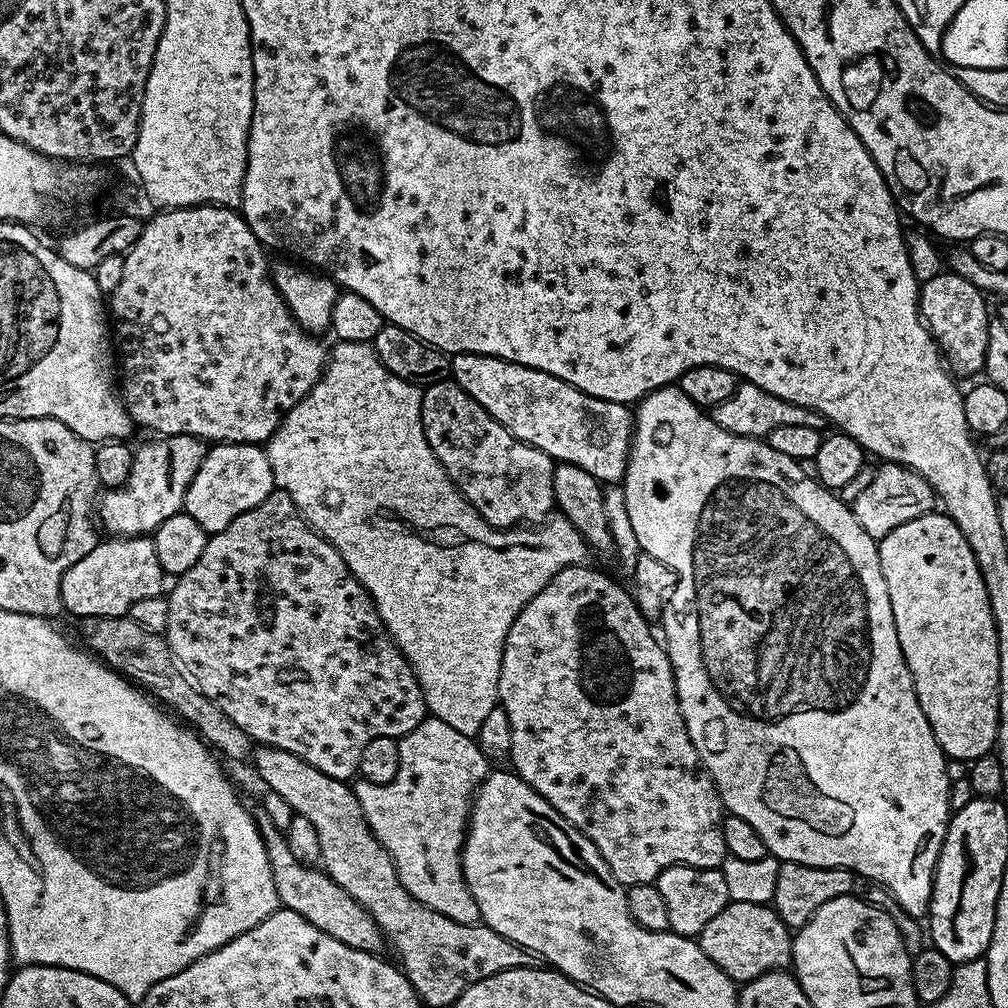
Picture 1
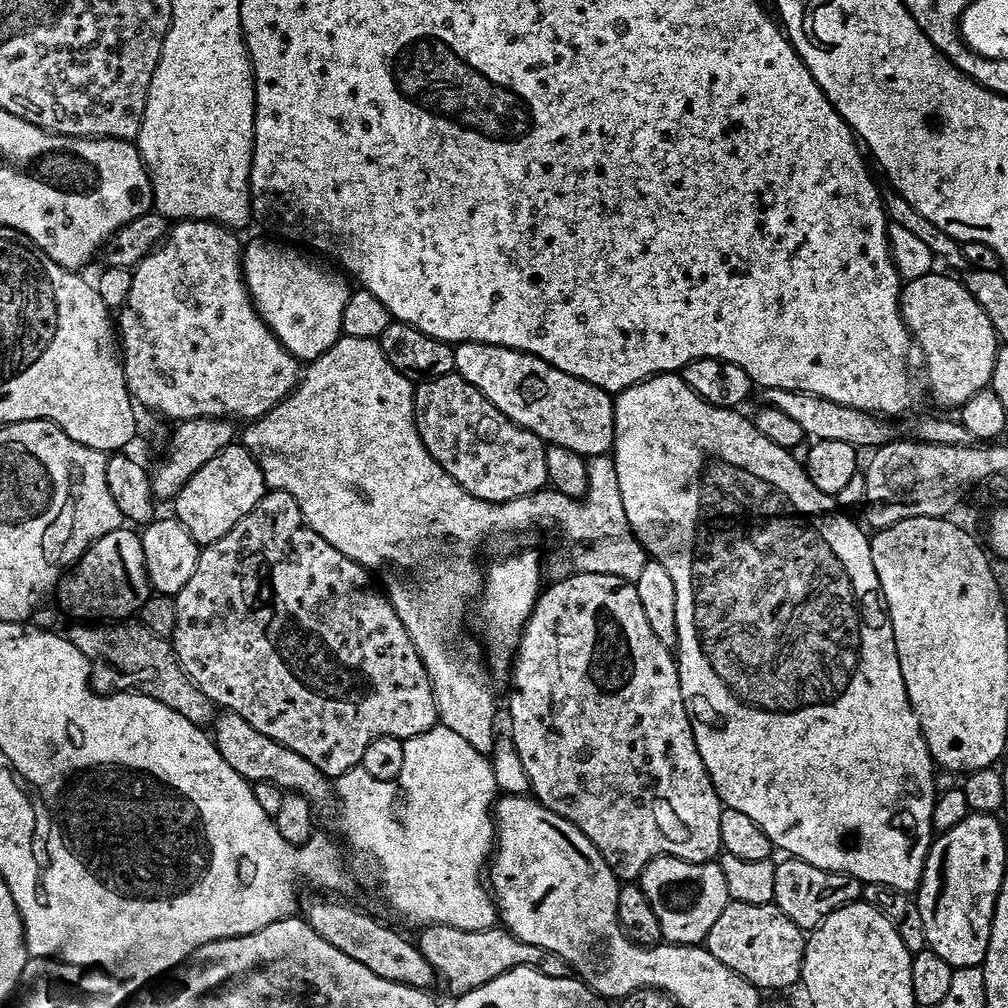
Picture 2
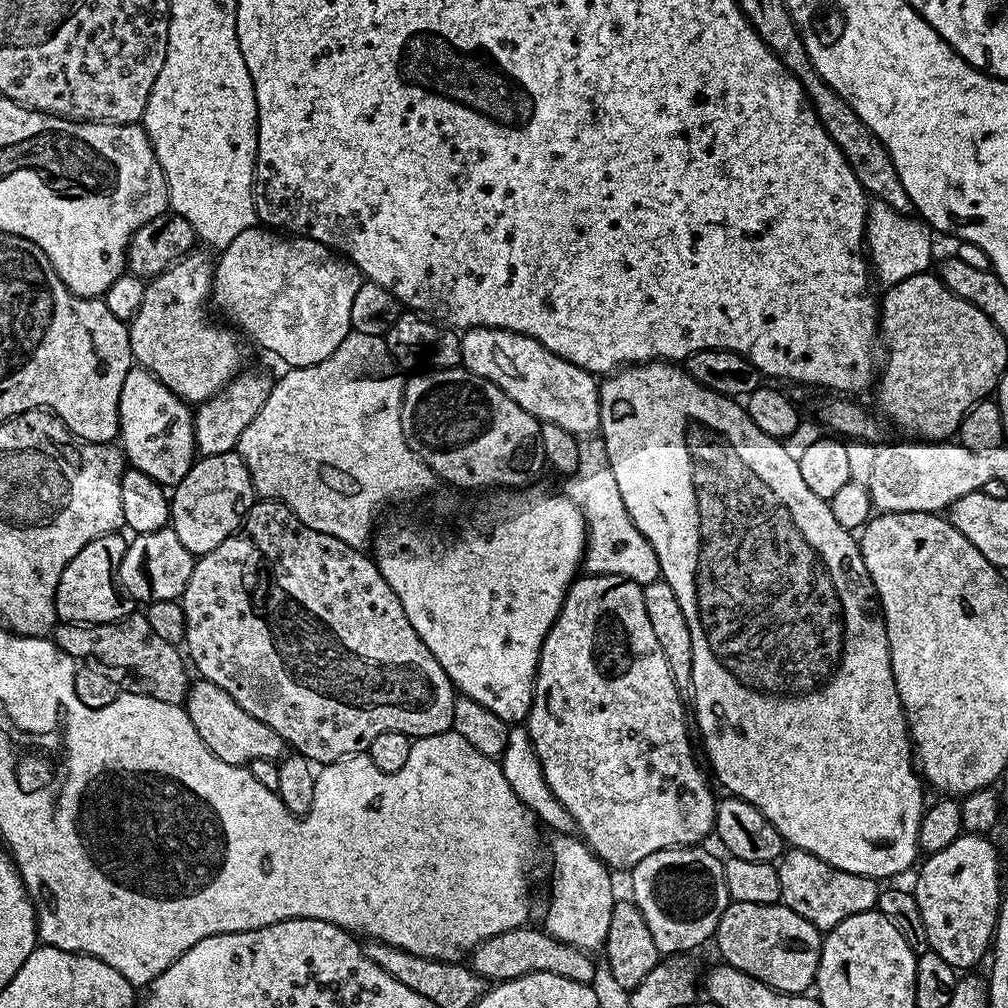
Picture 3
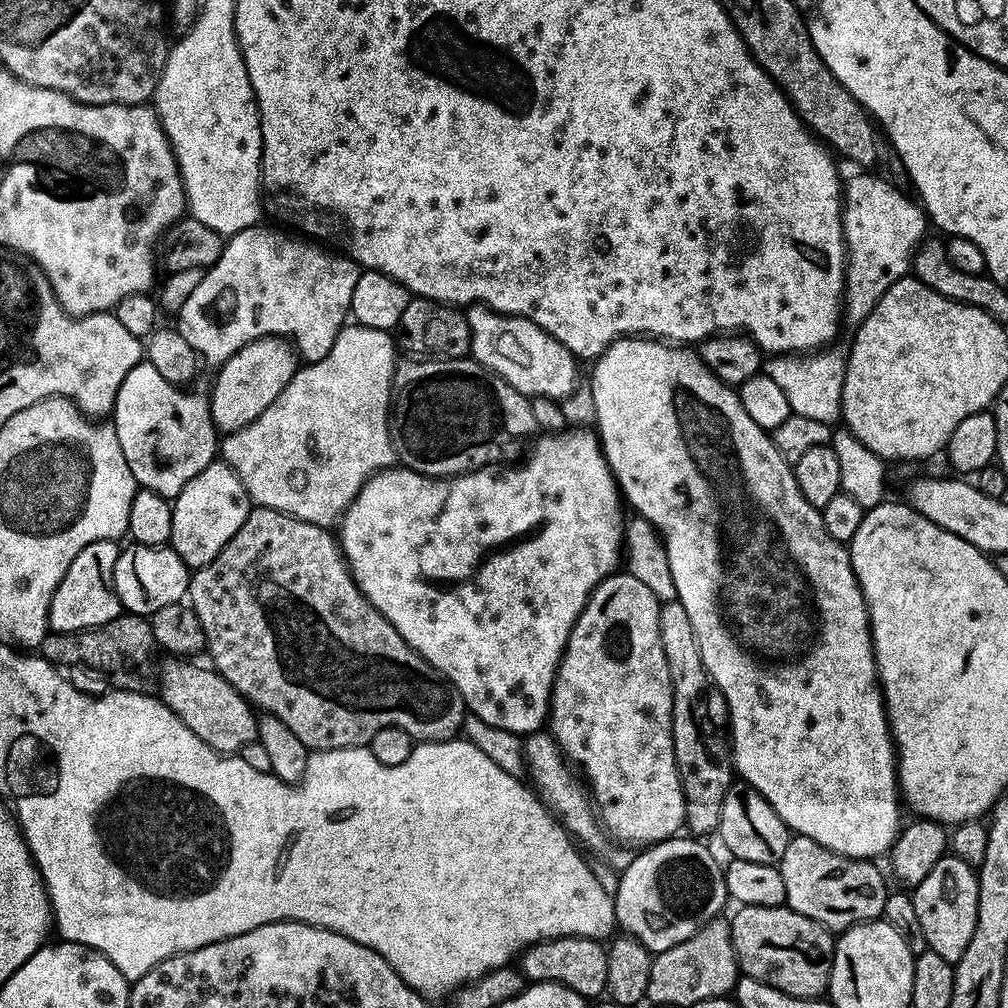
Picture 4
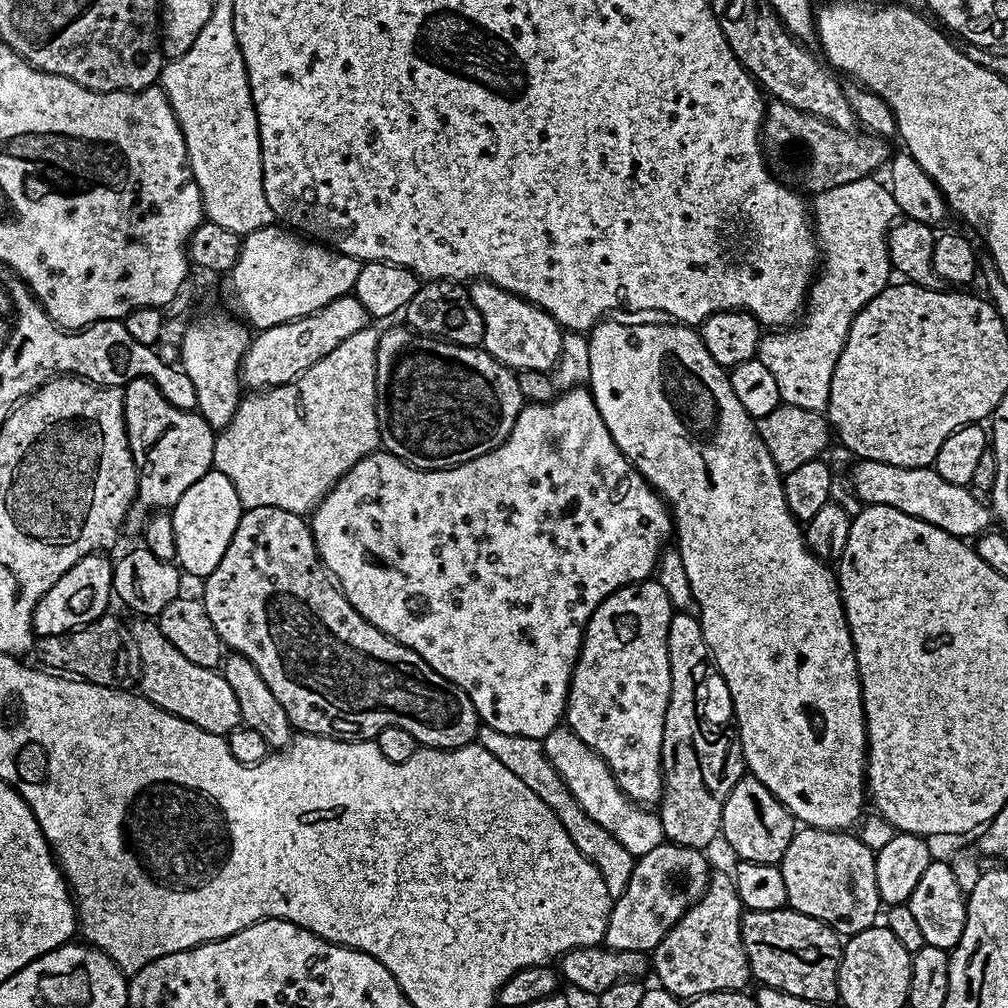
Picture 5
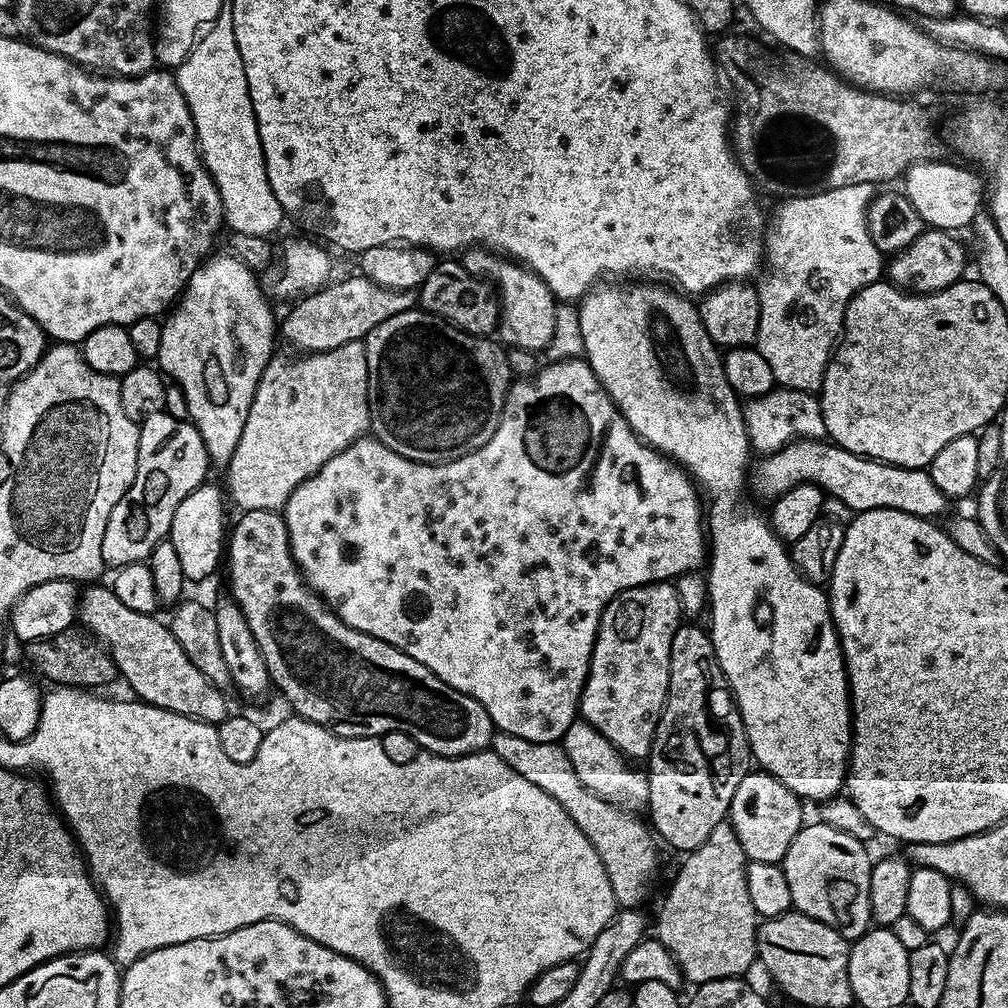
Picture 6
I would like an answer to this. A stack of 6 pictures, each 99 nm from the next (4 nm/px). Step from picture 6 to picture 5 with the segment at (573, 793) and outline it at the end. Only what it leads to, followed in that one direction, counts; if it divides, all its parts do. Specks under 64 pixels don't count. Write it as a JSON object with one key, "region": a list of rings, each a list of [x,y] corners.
{"region":[[[487,726],[481,727],[478,743],[490,750],[490,754],[494,754],[494,758],[498,758],[498,762],[502,762],[506,770],[511,770],[521,782],[526,782],[526,786],[530,786],[530,790],[534,790],[534,794],[538,794],[538,798],[542,798],[542,802],[546,802],[546,806],[554,810],[558,822],[562,822],[566,834],[570,834],[570,842],[574,842],[574,846],[582,850],[584,857],[594,862],[598,874],[602,874],[606,890],[610,890],[614,898],[620,896],[630,882],[634,853],[626,850],[626,846],[622,846],[622,842],[615,840],[606,830],[602,830],[602,826],[598,826],[598,822],[594,822],[594,818],[590,818],[586,810],[578,806],[578,802],[562,782],[558,770],[554,770],[554,766],[546,758],[543,743],[534,738],[502,734],[502,730],[494,730]]]}

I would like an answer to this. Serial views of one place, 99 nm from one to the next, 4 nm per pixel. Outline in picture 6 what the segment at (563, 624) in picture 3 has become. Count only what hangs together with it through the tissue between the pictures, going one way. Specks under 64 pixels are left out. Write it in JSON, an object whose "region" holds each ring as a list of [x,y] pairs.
{"region":[[[672,582],[627,588],[600,615],[578,716],[633,761],[647,761],[652,751],[656,724],[668,693],[670,642],[681,623],[680,593]]]}

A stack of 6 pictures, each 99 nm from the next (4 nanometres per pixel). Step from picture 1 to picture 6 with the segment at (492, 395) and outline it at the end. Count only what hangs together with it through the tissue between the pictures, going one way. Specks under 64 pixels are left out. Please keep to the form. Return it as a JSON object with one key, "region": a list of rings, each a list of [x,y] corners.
{"region":[[[473,246],[463,253],[462,263],[464,269],[472,276],[478,276],[481,280],[494,286],[498,293],[500,302],[500,326],[498,336],[505,345],[513,348],[525,348],[526,351],[533,354],[544,350],[548,343],[551,342],[551,334],[554,332],[555,314],[558,301],[552,292],[546,286],[546,282],[542,278],[538,278],[538,274],[534,274],[524,265],[516,263],[515,260],[507,259],[487,248]]]}

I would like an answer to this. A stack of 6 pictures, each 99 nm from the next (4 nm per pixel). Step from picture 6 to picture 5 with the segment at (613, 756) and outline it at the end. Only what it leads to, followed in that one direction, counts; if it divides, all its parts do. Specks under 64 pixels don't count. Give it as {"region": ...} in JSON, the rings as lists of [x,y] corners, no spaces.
{"region":[[[561,726],[550,730],[550,734],[544,736],[542,743],[546,758],[552,763],[554,770],[558,770],[562,782],[570,790],[578,806],[582,806],[582,810],[586,810],[586,814],[594,818],[598,826],[602,826],[602,830],[622,842],[626,850],[643,854],[665,843],[659,815],[651,807],[631,800],[618,786],[610,766],[606,766],[603,758],[594,750],[590,750],[590,746],[586,746],[586,742],[578,738],[578,734],[574,734],[567,726]]]}

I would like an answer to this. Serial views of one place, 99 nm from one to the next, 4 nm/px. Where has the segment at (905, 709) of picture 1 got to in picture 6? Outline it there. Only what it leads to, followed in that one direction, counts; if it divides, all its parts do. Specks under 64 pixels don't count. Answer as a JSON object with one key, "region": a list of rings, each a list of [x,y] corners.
{"region":[[[632,282],[632,285],[630,285],[628,288],[628,292],[623,292],[623,290],[620,289],[616,284],[619,283],[601,283],[599,286],[593,287],[592,291],[579,301],[578,309],[581,318],[582,342],[584,343],[583,355],[586,357],[589,366],[594,370],[594,374],[602,382],[604,389],[607,390],[608,396],[618,406],[618,410],[626,418],[626,422],[630,427],[633,428],[633,430],[636,431],[636,435],[639,436],[640,439],[644,441],[644,443],[651,446],[651,448],[655,448],[657,452],[663,452],[665,456],[675,460],[676,463],[679,464],[680,467],[692,477],[697,489],[699,489],[699,491],[702,493],[703,499],[706,501],[706,536],[710,541],[710,551],[706,556],[706,569],[708,568],[708,572],[706,571],[706,579],[708,581],[708,608],[710,609],[710,613],[712,612],[712,628],[710,627],[710,635],[712,638],[712,645],[716,651],[715,663],[717,665],[720,664],[721,670],[724,671],[725,678],[728,679],[729,686],[732,687],[732,696],[734,699],[736,699],[736,708],[738,711],[740,711],[740,720],[742,723],[744,723],[744,732],[746,735],[748,735],[748,748],[750,751],[752,751],[753,758],[756,759],[758,763],[760,763],[757,765],[759,765],[763,771],[770,773],[774,778],[778,778],[795,794],[795,796],[799,796],[805,801],[816,800],[815,802],[823,802],[825,800],[830,800],[833,796],[841,795],[842,789],[846,784],[846,777],[848,774],[848,753],[852,751],[852,699],[850,699],[848,696],[848,671],[844,665],[844,655],[842,654],[840,639],[838,638],[836,627],[832,621],[832,611],[828,605],[827,591],[825,591],[821,585],[812,584],[800,573],[798,569],[796,569],[794,562],[792,561],[791,551],[789,551],[784,541],[780,539],[778,533],[776,533],[776,531],[772,528],[769,517],[765,515],[765,513],[763,516],[762,513],[755,512],[755,510],[752,509],[746,501],[744,501],[744,488],[746,492],[746,485],[750,480],[750,460],[748,464],[748,452],[751,453],[753,451],[753,446],[748,440],[741,397],[735,392],[734,389],[732,389],[730,382],[726,382],[726,370],[724,369],[721,349],[712,341],[710,334],[706,334],[706,326],[702,326],[702,322],[700,321],[699,307],[697,307],[695,303],[691,304],[691,302],[688,301],[691,299],[689,299],[685,293],[677,290],[675,287],[665,286],[660,282]]]}

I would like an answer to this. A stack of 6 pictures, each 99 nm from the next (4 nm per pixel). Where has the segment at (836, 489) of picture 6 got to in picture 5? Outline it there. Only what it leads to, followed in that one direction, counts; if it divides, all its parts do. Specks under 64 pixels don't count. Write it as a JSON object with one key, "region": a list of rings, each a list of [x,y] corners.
{"region":[[[857,459],[850,468],[850,481],[858,499],[865,505],[877,504],[878,506],[894,506],[894,510],[902,510],[902,514],[910,514],[922,522],[930,522],[930,526],[938,526],[946,530],[946,534],[961,538],[975,538],[981,532],[989,531],[994,517],[989,505],[984,504],[971,487],[954,482],[946,482],[942,474],[936,472],[935,467],[907,468],[906,466],[890,466],[886,462]]]}

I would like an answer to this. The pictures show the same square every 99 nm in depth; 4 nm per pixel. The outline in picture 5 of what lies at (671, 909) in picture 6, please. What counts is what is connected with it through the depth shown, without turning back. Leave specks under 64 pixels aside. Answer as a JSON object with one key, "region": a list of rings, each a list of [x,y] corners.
{"region":[[[713,875],[708,881],[708,888],[702,894],[702,898],[690,910],[684,912],[684,917],[668,931],[666,938],[657,948],[651,949],[650,968],[656,972],[655,983],[665,988],[670,995],[687,1002],[696,996],[710,994],[714,991],[741,991],[747,989],[750,973],[748,971],[748,959],[742,942],[742,930],[740,929],[740,918],[742,905],[738,898],[735,879],[731,875]]]}

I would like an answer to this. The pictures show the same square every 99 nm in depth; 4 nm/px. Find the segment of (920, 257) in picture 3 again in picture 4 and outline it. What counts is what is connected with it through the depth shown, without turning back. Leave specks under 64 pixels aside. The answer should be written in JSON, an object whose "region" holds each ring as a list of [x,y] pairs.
{"region":[[[857,171],[857,176],[847,177],[842,188],[844,197],[844,243],[846,245],[846,291],[842,301],[842,320],[845,325],[859,326],[874,310],[874,306],[894,286],[894,282],[905,279],[914,264],[916,249],[929,235],[930,221],[927,212],[911,195],[899,192],[888,180],[872,176],[871,171]]]}

